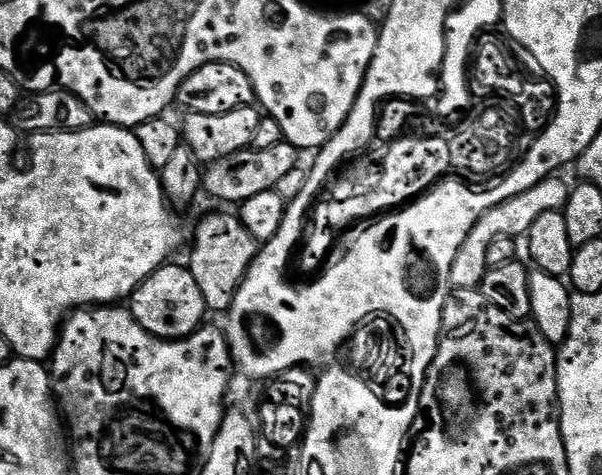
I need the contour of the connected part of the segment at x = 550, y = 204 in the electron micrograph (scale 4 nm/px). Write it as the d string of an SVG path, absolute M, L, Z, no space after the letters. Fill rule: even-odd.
M552 176L541 180L529 192L521 192L521 196L513 196L485 212L477 224L465 236L465 244L457 252L457 260L453 260L451 265L451 286L455 290L473 290L479 287L483 282L483 277L488 272L487 257L489 256L489 247L492 246L493 240L498 237L511 237L513 239L522 239L533 228L537 221L537 216L544 212L557 212L562 210L563 206L569 200L571 195L571 186L562 182L562 177Z

